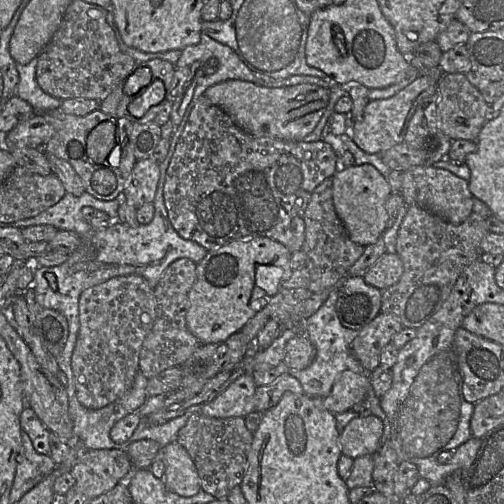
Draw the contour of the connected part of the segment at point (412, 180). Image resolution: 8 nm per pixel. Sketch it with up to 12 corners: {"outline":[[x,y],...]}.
{"outline":[[433,165],[405,171],[401,193],[454,225],[473,212],[469,183]]}

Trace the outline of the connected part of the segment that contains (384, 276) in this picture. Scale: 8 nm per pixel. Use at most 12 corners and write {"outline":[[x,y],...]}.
{"outline":[[397,253],[383,254],[364,274],[380,290],[403,274]]}

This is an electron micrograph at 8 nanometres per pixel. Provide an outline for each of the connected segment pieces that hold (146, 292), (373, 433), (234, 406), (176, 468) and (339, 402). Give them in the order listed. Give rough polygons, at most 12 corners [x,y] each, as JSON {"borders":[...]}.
{"borders":[[[139,275],[84,290],[76,397],[100,409],[139,372],[156,319]],[[374,416],[351,420],[339,437],[343,455],[375,454],[383,423]],[[252,374],[232,382],[200,412],[213,418],[256,411]],[[177,441],[164,447],[166,488],[201,491],[197,469]],[[343,371],[323,406],[347,412],[365,400],[369,374]]]}

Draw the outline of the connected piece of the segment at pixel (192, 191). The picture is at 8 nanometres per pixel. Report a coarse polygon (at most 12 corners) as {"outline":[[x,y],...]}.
{"outline":[[202,94],[164,183],[208,252],[305,241],[323,140],[257,137]]}

